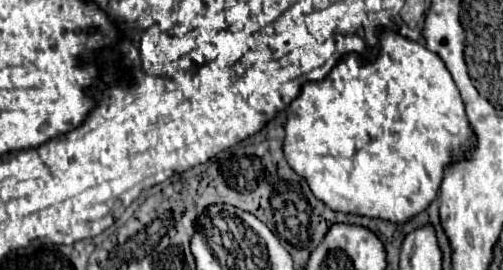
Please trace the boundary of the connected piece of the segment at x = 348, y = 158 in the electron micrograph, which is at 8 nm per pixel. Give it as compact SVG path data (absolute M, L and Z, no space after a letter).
M382 34L382 50L374 62L368 62L362 66L354 56L342 58L338 66L322 80L322 82L308 82L302 86L302 94L288 106L286 110L288 122L286 122L286 138L284 138L284 154L288 164L302 176L306 178L310 190L318 200L322 200L330 210L342 212L342 214L360 214L368 218L380 218L380 220L390 220L394 224L406 224L420 212L424 212L436 198L440 184L444 180L444 168L448 164L454 164L466 156L466 152L474 150L476 138L474 132L470 130L470 122L466 118L462 98L458 94L458 88L454 80L450 78L450 72L446 70L444 62L438 58L438 54L426 50L424 44L410 42L408 38L402 38L400 34Z

